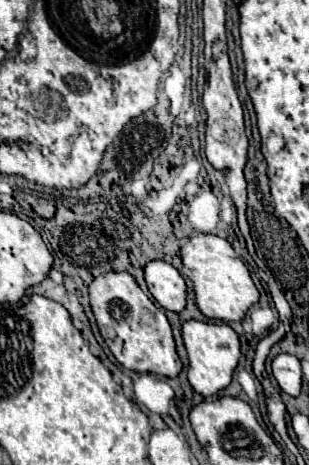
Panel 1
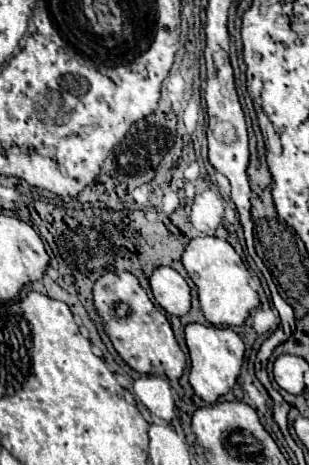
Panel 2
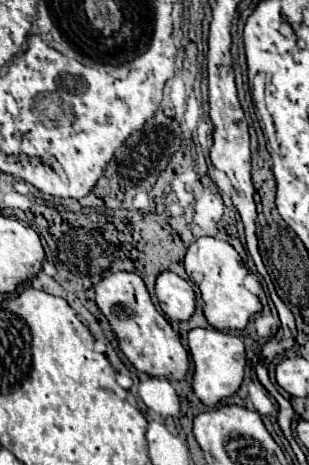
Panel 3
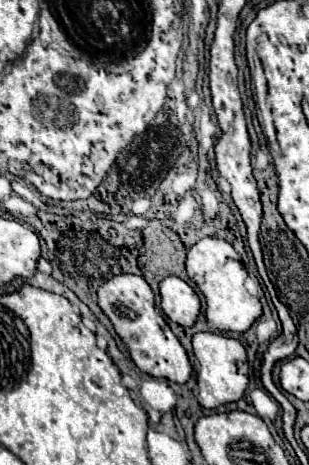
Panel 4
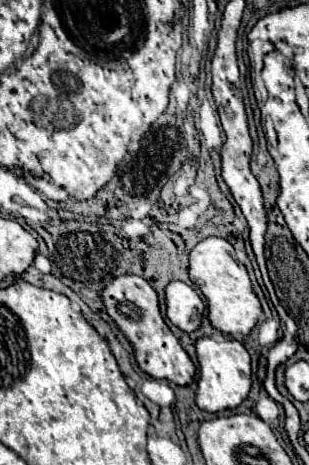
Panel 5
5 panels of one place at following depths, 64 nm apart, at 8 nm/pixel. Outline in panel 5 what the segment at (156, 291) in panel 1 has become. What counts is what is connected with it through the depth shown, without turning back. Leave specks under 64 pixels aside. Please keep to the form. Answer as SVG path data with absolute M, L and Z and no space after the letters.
M172 280L166 286L166 316L174 326L184 332L192 332L200 326L204 314L204 302L192 286L180 280Z

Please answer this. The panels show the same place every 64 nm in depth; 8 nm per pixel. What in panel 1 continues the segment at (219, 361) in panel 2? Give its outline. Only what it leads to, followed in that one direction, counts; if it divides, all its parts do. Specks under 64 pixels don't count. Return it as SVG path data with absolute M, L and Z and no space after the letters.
M186 320L182 324L182 338L188 352L188 380L192 388L202 396L214 396L224 390L230 384L232 372L240 358L240 340L236 332L224 322Z

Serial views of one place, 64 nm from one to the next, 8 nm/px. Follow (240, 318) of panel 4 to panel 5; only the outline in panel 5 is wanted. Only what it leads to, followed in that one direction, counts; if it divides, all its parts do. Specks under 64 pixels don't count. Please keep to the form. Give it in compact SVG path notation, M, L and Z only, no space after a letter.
M204 238L190 252L190 280L208 300L208 318L222 334L248 334L262 316L262 306L252 292L248 272L234 256L234 248L224 238Z

